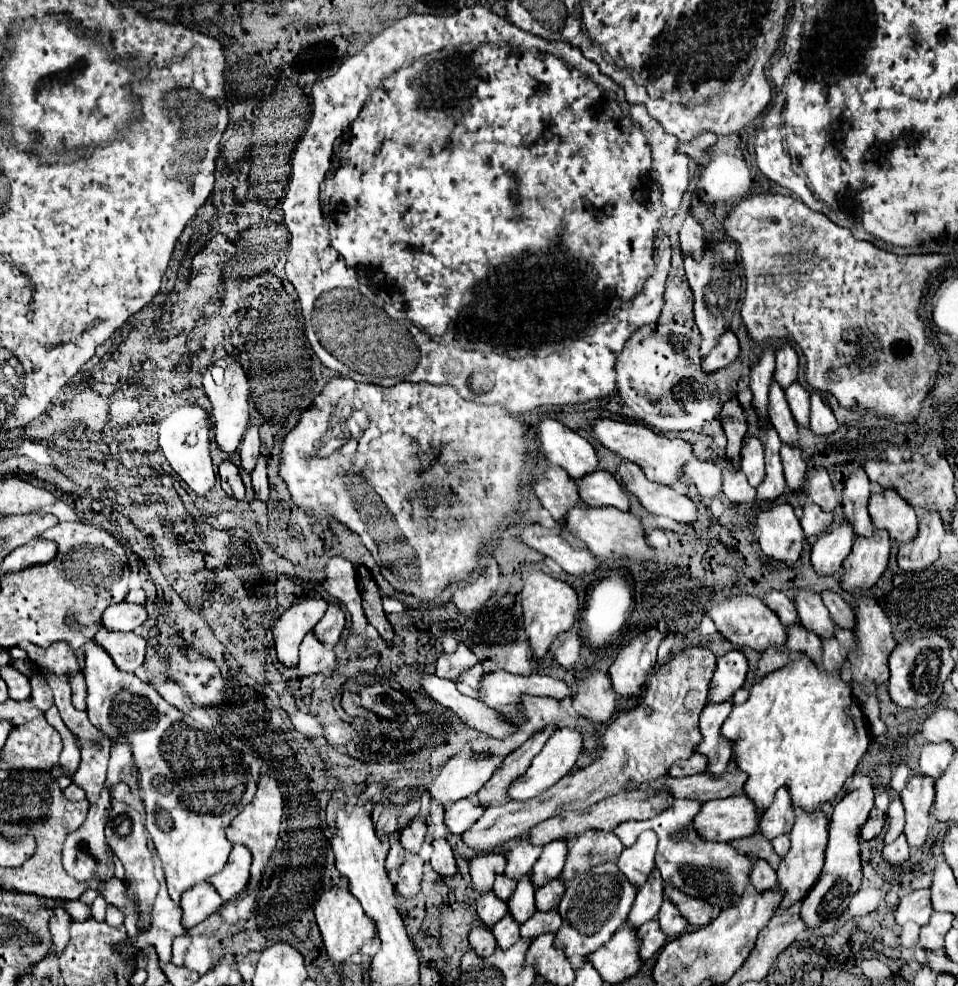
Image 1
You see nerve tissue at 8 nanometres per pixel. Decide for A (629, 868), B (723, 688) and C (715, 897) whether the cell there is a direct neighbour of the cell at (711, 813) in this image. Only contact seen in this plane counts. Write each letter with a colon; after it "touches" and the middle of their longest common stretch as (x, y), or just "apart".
A: apart
B: apart
C: touches (699, 834)

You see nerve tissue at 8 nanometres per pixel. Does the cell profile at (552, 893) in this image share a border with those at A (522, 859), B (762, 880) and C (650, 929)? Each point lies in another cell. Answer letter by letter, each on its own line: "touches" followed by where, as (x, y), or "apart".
A: apart
B: apart
C: apart

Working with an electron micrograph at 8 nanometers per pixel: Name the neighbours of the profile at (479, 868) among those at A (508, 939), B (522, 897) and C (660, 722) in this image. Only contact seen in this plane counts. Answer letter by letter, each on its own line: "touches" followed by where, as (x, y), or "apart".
A: apart
B: apart
C: touches (483, 853)

